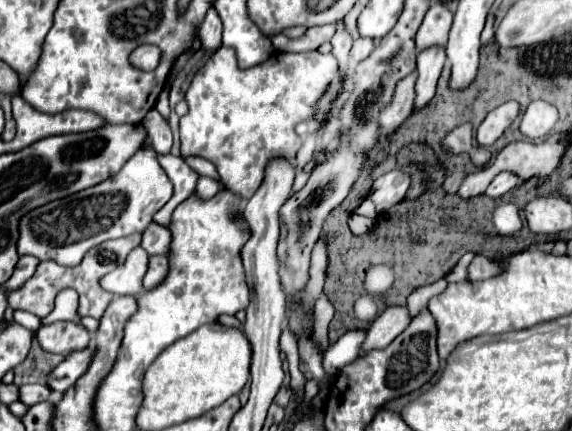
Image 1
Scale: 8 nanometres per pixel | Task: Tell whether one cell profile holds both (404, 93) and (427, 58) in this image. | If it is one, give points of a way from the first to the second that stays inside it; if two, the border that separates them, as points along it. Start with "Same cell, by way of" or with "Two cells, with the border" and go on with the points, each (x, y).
Two cells, with the border (415, 108), (415, 86), (416, 81), (418, 80), (418, 74), (416, 70)

